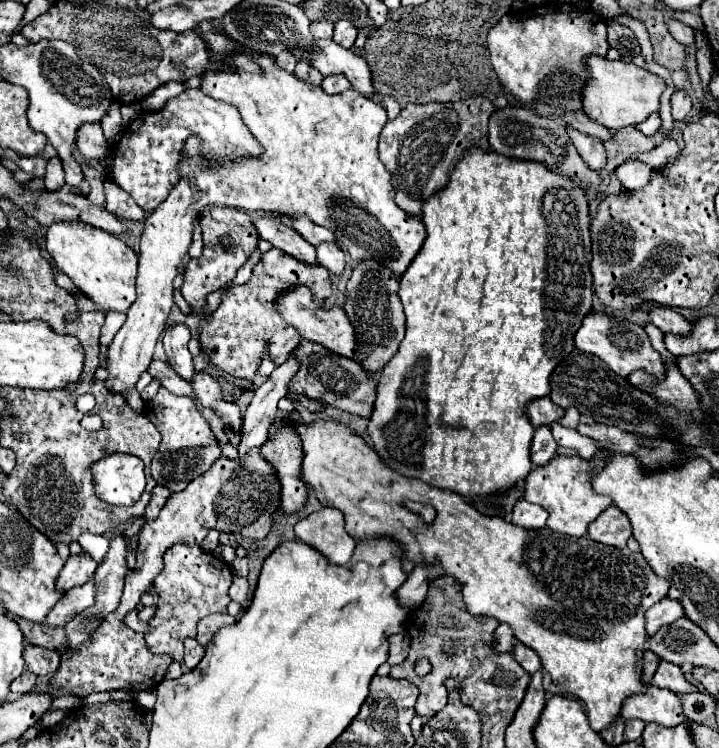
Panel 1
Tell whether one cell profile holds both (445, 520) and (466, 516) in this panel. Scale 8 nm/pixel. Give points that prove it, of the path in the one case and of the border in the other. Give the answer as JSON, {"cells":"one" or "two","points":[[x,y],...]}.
{"cells":"one","points":[[455,521]]}

